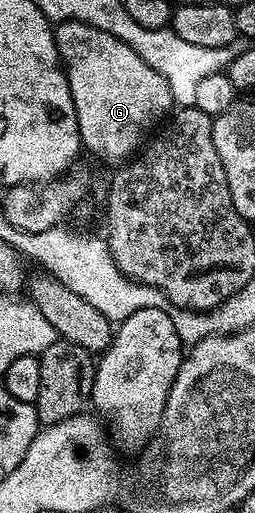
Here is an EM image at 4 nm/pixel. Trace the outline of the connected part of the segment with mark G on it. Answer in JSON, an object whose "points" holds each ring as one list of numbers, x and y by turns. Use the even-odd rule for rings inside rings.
{"points":[[67,19,64,23,55,24,54,34,60,61,68,75,70,93,74,97,83,150,97,155,102,162,114,163,113,165,131,160,141,144,149,138,148,130,157,122,156,127,173,110,170,85,166,85,161,75,150,69,150,65,146,65,146,61,142,61,142,57,138,57,138,53,134,53,130,45,118,41,118,37,110,37,110,33,102,33,102,29,94,25]]}

